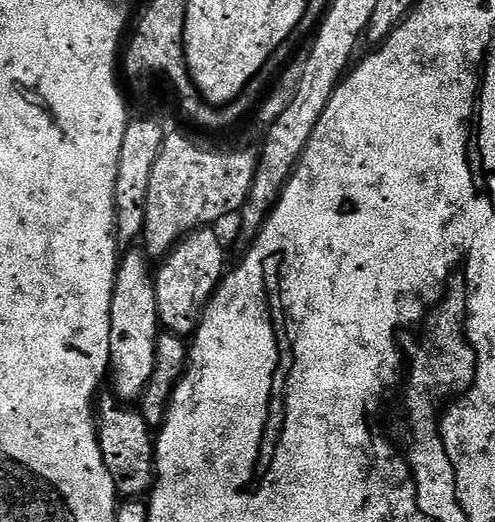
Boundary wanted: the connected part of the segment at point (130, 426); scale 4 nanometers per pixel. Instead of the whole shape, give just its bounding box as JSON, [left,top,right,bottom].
[96,397,156,499]

